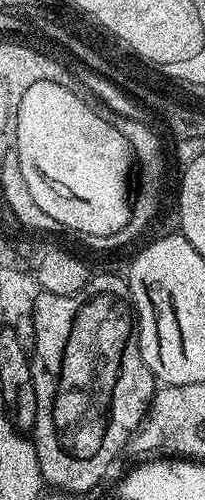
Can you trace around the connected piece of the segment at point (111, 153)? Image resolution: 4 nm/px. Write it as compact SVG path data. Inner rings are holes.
M41 81L33 84L33 87L29 87L29 91L26 91L25 95L22 96L21 105L18 108L16 145L21 154L21 175L24 176L29 195L33 197L33 202L41 207L41 211L45 211L45 214L55 219L57 223L62 225L64 230L72 229L75 235L88 233L95 236L109 236L113 235L114 232L121 231L129 223L133 201L129 195L127 198L127 176L130 175L131 169L133 173L133 154L125 136L121 135L116 127L105 123L96 110L91 105L89 107L89 105L86 100L73 95L73 91L66 90L65 87L58 86L57 83Z

